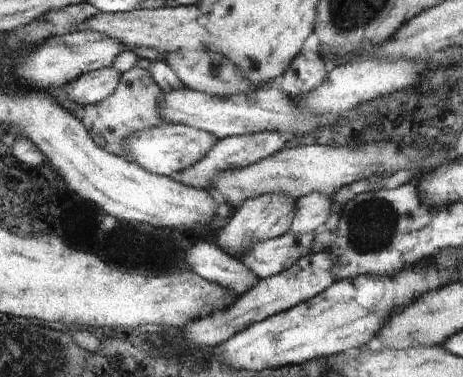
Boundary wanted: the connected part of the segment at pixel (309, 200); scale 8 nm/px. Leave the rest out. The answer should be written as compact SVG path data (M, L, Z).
M313 192L296 199L296 215L289 232L302 236L321 230L331 215L333 195L329 192Z

